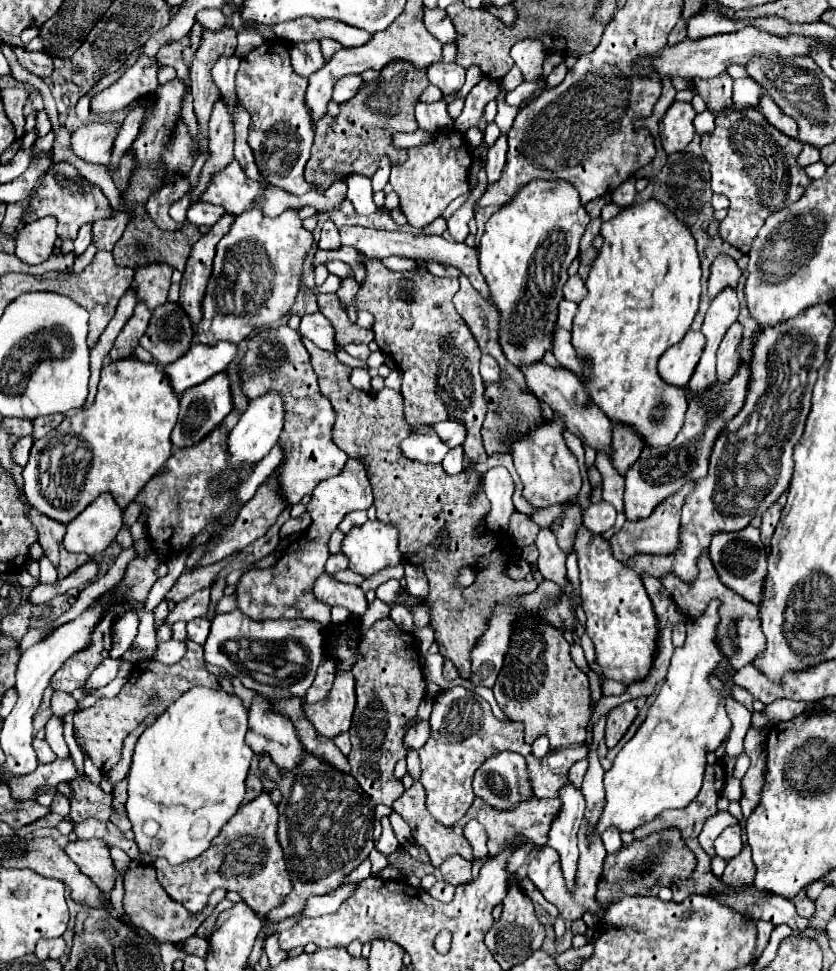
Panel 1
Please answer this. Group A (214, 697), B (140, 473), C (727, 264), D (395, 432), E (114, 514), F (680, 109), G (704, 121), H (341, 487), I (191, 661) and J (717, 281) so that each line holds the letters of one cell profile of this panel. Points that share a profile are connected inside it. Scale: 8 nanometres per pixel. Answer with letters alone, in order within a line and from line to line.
A
B
C J
D
E
F
G
H
I

